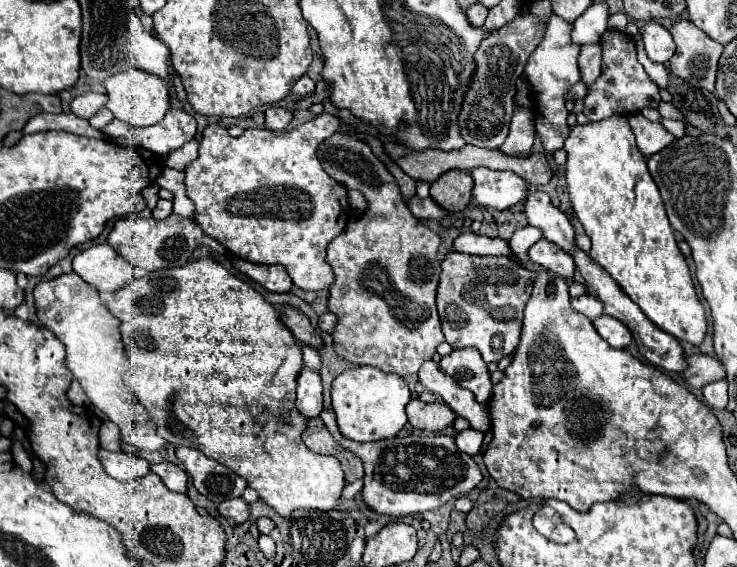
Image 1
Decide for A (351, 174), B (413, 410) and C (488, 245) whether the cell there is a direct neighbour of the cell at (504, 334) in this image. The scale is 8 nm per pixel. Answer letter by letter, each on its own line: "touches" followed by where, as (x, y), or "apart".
A: touches (436, 303)
B: apart
C: touches (482, 255)

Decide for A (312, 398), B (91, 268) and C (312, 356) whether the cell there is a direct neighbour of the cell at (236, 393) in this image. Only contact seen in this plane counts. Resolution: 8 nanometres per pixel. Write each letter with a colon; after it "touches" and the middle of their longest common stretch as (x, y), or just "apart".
A: touches (296, 394)
B: touches (123, 287)
C: touches (302, 356)

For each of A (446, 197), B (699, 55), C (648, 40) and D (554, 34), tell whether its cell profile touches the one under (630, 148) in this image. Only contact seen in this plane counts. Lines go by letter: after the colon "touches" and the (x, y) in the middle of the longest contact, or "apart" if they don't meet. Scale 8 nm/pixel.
A: apart
B: apart
C: apart
D: touches (565, 137)

